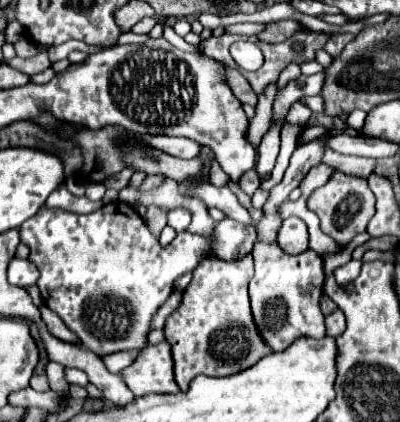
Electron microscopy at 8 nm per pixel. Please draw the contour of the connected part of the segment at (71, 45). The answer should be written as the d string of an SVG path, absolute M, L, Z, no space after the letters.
M73 39L59 46L50 47L49 60L53 63L65 59L74 50L80 50L86 52L88 55L91 55L101 51L102 48L98 46L90 46L83 41Z

